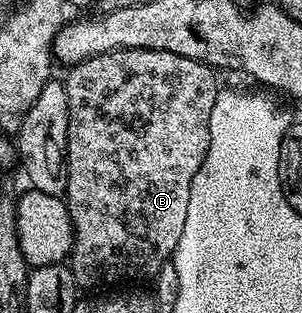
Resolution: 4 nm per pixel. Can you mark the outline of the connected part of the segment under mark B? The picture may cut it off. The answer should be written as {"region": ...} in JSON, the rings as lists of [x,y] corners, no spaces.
{"region":[[[121,48],[119,52],[105,52],[88,58],[83,64],[73,65],[64,76],[68,94],[68,138],[66,139],[66,190],[64,199],[74,227],[74,247],[70,249],[68,263],[79,285],[94,288],[97,284],[118,284],[121,280],[146,280],[157,277],[158,271],[173,257],[178,248],[180,234],[184,234],[184,221],[188,218],[188,202],[192,178],[204,162],[210,145],[210,119],[212,106],[220,91],[215,69],[192,58],[171,52],[157,52],[147,48]]]}

